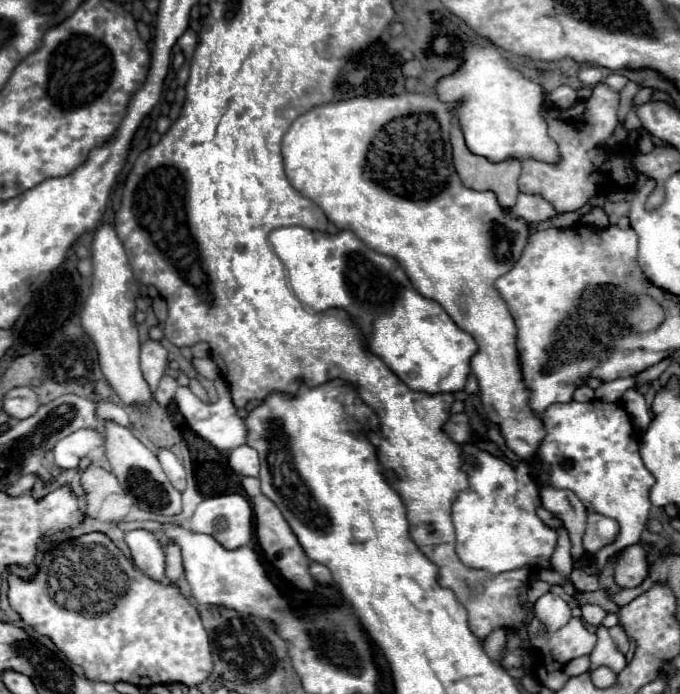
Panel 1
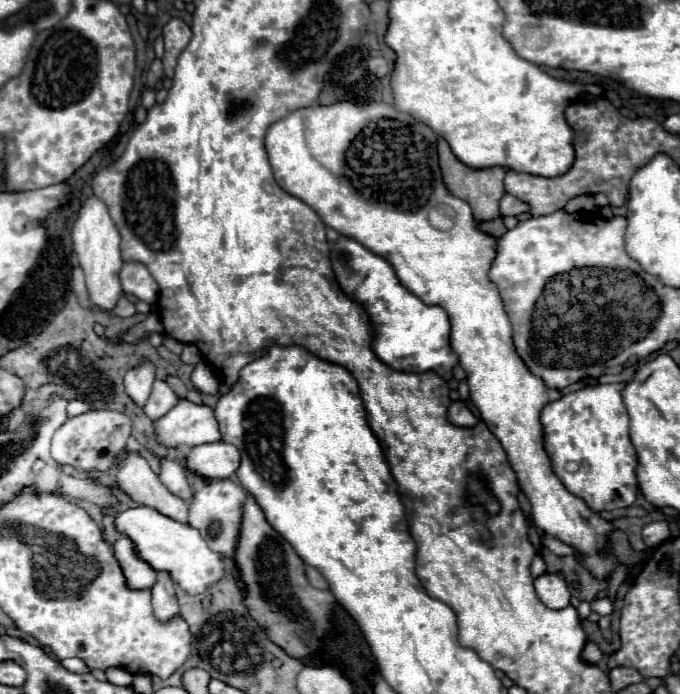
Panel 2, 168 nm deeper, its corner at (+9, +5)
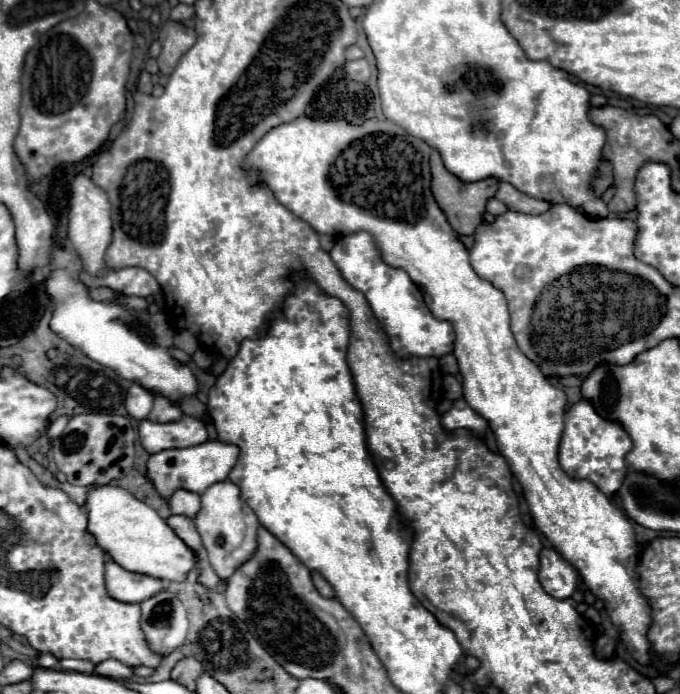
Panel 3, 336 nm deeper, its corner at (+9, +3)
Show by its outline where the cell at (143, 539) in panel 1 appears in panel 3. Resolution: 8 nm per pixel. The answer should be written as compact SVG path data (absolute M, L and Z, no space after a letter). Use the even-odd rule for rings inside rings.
M114 561L106 563L106 591L112 599L122 601L122 603L142 603L156 593L164 591L166 583L162 579L142 575L142 573L132 573L116 565Z

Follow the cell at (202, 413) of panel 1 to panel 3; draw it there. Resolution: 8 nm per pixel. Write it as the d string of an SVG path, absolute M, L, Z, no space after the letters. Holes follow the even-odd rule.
M184 415L176 423L152 423L142 421L138 427L140 443L148 453L158 453L172 447L192 447L208 441L208 433L202 421Z

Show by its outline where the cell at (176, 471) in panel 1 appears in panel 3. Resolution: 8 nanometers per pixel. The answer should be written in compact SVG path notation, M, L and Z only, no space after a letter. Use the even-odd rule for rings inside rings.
M178 489L170 499L170 511L172 515L184 515L184 517L194 519L200 511L200 495Z

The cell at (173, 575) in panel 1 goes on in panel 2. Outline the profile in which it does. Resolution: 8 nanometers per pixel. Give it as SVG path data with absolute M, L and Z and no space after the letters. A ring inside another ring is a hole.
M158 571L158 579L152 587L152 607L154 607L154 615L158 615L158 619L162 621L180 613L174 593L174 581L168 571Z

